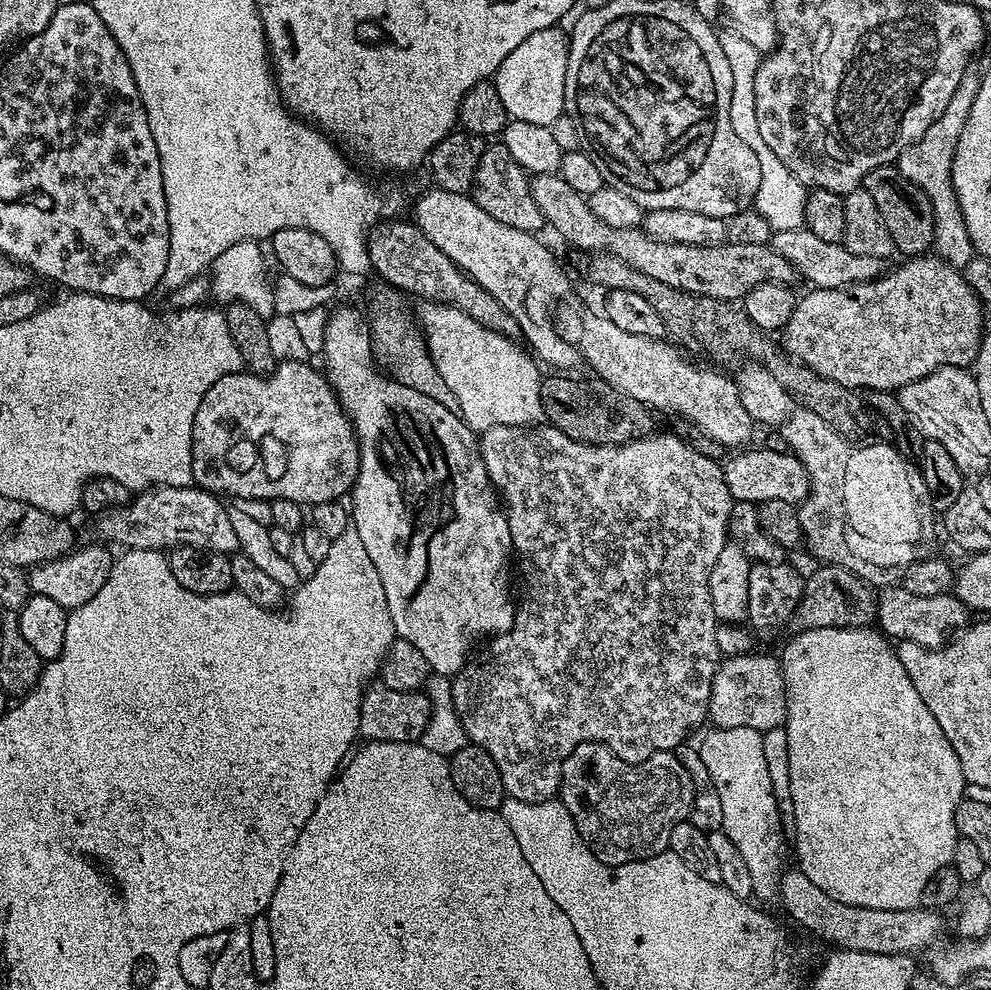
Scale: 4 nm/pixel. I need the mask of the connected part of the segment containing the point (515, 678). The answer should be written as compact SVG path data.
M493 424L485 432L479 433L478 439L480 442L482 462L486 462L486 470L488 471L489 478L492 480L492 486L496 489L502 501L504 511L508 513L512 551L515 559L520 559L520 572L524 575L524 589L521 590L520 596L518 592L516 617L512 623L512 629L509 632L503 632L500 636L489 639L487 641L488 649L485 652L477 651L469 659L468 663L462 666L462 670L451 677L452 701L454 702L454 710L466 730L469 741L477 744L482 750L486 750L486 754L490 754L490 758L494 758L494 762L500 771L505 793L511 799L521 800L522 802L534 802L535 804L548 800L552 802L557 799L560 790L560 775L562 774L564 760L580 744L585 744L586 742L605 744L618 758L622 758L631 764L641 764L643 760L650 758L654 754L658 754L659 752L672 752L679 748L681 744L689 739L688 735L700 723L705 723L708 720L708 703L710 702L712 679L716 673L717 663L722 656L720 647L718 646L718 638L716 637L718 621L714 614L714 606L710 606L710 570L714 570L714 562L718 562L718 554L722 554L722 550L728 540L728 515L730 514L734 501L730 490L726 486L723 467L717 461L711 460L706 454L694 450L687 442L681 440L675 434L669 434L669 436L653 434L651 436L644 436L641 440L631 440L625 444L587 444L586 442L578 442L574 438L562 434L562 430L551 426L525 426L519 428L518 426L498 426L497 424Z

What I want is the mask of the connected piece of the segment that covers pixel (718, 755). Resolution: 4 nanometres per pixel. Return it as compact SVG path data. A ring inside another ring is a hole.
M734 726L733 728L713 727L712 732L708 732L704 736L704 741L698 744L698 751L702 762L706 762L706 770L712 779L714 790L718 790L718 798L722 798L722 830L730 838L730 842L734 842L734 846L738 846L738 854L742 854L742 858L746 861L746 866L750 870L750 878L754 882L753 897L758 901L772 900L775 901L780 895L780 877L785 873L784 855L787 854L788 848L784 845L784 836L786 829L780 821L780 811L778 810L778 802L774 798L774 790L770 782L770 766L766 766L766 754L762 754L762 733L758 730L750 730L750 726Z

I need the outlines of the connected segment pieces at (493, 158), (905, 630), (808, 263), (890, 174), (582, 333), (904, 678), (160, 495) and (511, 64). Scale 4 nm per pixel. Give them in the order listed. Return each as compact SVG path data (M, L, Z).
M492 142L487 145L478 158L478 170L474 170L471 198L490 218L498 218L505 226L514 226L514 230L522 230L533 234L545 227L542 210L538 210L538 202L534 202L529 173L524 171L514 158L510 158L510 150L506 150L503 142Z
M888 586L881 592L884 593L878 596L878 628L893 641L913 640L923 648L943 648L969 623L969 609L954 594L922 598L902 586Z
M807 227L781 228L771 237L770 243L801 277L809 280L812 288L848 288L851 284L875 280L886 268L885 261L870 258L870 254L850 254L843 243L826 242L818 238L818 234L809 232Z
M883 164L864 179L863 188L874 198L874 206L878 206L878 214L882 214L882 222L886 222L886 230L890 230L890 238L894 238L896 252L904 258L923 256L932 248L934 238L934 210L930 206L930 198L914 182L910 182L892 164Z
M568 308L561 316L559 313L555 326L566 342L576 345L583 361L596 371L593 373L614 386L614 390L630 394L630 398L647 404L657 413L677 412L677 417L696 424L703 432L710 434L710 438L723 444L725 449L736 450L747 445L744 443L752 436L754 422L750 414L746 414L746 406L742 406L740 391L731 375L723 376L720 373L723 371L711 367L699 368L683 360L688 358L667 339L629 334L614 326L614 322L603 314L595 316L592 312L575 312Z
M815 628L797 632L784 648L784 657L778 663L784 669L784 685L788 695L788 719L782 727L786 730L786 742L790 746L790 798L794 802L794 835L804 840L804 863L806 877L830 897L850 906L870 907L872 910L906 910L920 904L922 889L930 882L930 874L939 868L947 868L952 862L952 851L958 839L956 830L956 807L966 796L966 781L962 774L962 762L950 746L942 726L934 714L918 698L910 674L896 657L893 645L879 631L867 628Z
M195 486L147 488L133 495L128 503L101 511L96 528L105 541L113 540L124 550L195 548L197 552L232 554L240 548L240 543L230 526L228 508L220 503L219 495Z
M559 26L538 30L538 34L530 34L526 42L520 43L512 53L506 54L502 66L498 66L494 83L498 98L502 98L502 106L511 119L534 122L534 126L550 126L566 112L569 39L569 33Z

